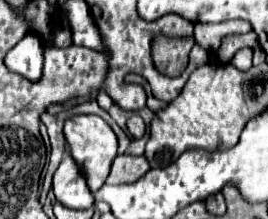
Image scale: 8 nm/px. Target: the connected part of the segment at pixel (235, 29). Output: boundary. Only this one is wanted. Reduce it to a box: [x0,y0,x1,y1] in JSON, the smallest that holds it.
[194,19,252,53]

